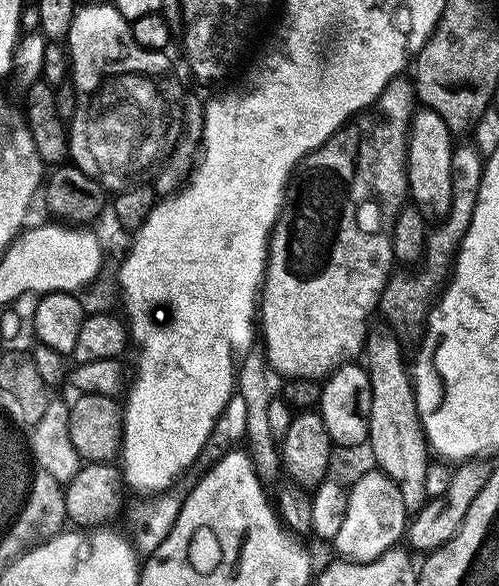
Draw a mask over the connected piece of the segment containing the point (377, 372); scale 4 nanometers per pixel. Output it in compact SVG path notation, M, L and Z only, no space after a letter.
M375 330L368 331L367 342L363 345L362 355L365 357L365 367L371 378L371 409L369 410L369 449L375 455L375 460L378 467L381 471L389 477L394 484L399 485L401 490L401 502L405 502L405 510L409 514L414 514L420 512L427 505L429 499L427 490L426 490L426 470L429 463L429 445L427 442L427 435L423 433L423 423L419 420L419 411L417 410L417 402L415 401L415 386L412 380L412 377L409 375L409 368L403 365L403 354L405 351L404 347L401 345L401 342L396 339L396 337L387 330L382 330L383 332L375 332Z

